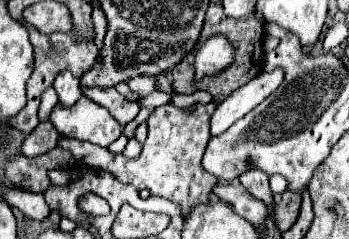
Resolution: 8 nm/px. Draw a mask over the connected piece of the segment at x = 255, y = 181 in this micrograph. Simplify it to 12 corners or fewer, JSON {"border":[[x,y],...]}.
{"border":[[250,170],[240,178],[268,208],[268,218],[274,220],[274,198],[268,186],[268,176]]}

